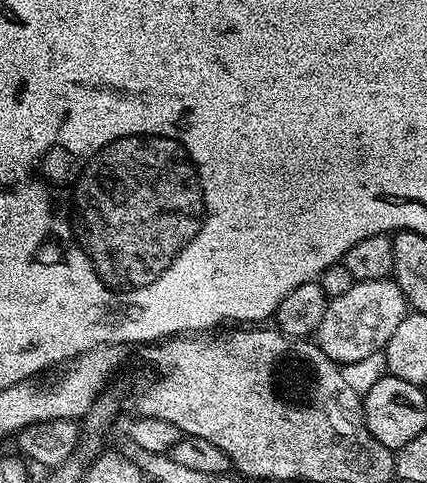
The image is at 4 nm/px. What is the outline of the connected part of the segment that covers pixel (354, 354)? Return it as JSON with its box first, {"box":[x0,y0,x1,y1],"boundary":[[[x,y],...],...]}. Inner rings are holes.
{"box":[313,279,409,367],"boundary":[[[394,279],[385,281],[355,281],[343,295],[330,298],[325,316],[321,318],[319,330],[313,334],[319,350],[330,361],[342,367],[369,359],[386,350],[389,338],[401,319],[406,317],[409,306],[401,287]]]}

